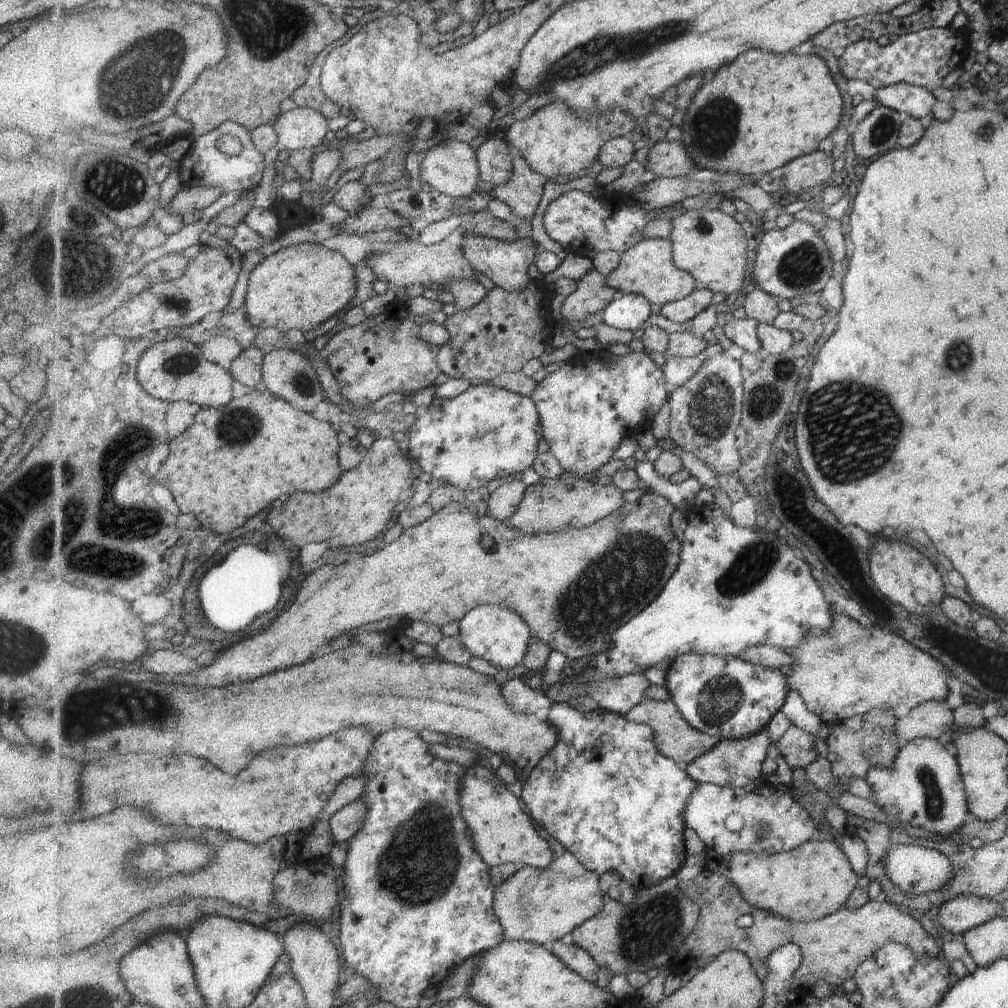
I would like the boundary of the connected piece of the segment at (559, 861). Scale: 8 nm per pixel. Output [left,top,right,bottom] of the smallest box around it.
[494,852,605,946]

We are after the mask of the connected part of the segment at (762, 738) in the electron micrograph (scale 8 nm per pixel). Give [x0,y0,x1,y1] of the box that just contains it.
[684,729,773,787]

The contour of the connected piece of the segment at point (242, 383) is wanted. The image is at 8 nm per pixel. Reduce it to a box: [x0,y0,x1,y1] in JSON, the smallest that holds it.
[229,346,265,399]

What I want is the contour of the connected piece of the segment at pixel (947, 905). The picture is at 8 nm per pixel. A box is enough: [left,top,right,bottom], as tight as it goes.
[938,895,1004,935]

